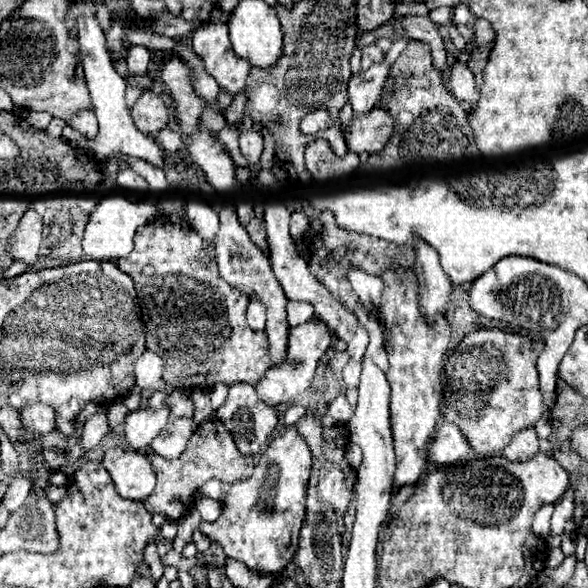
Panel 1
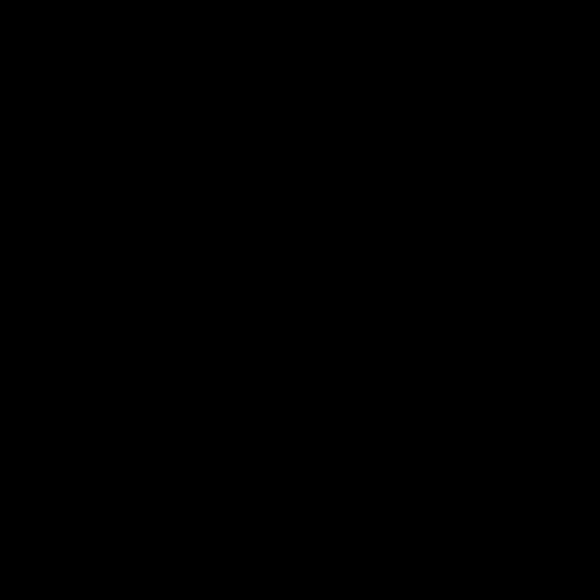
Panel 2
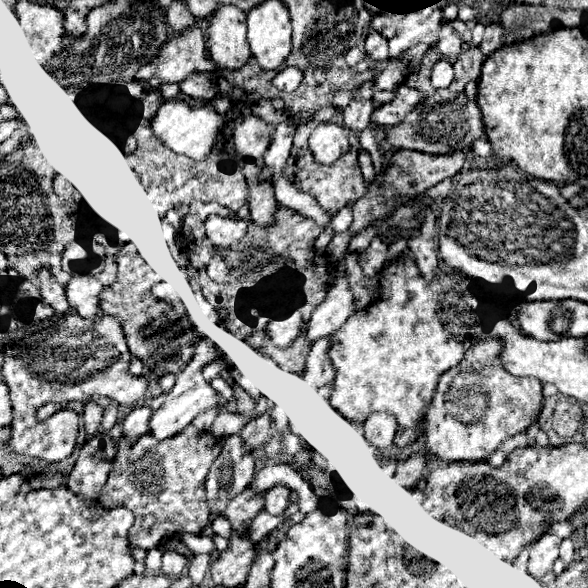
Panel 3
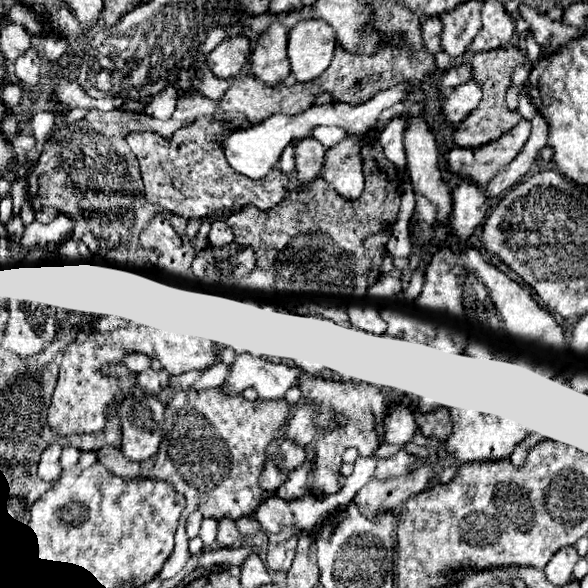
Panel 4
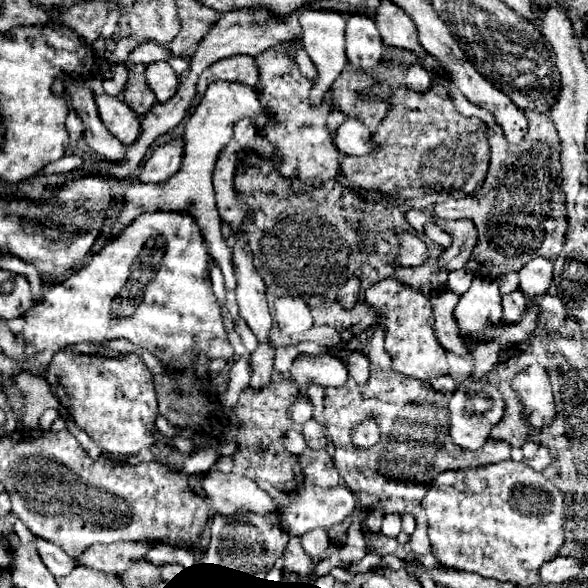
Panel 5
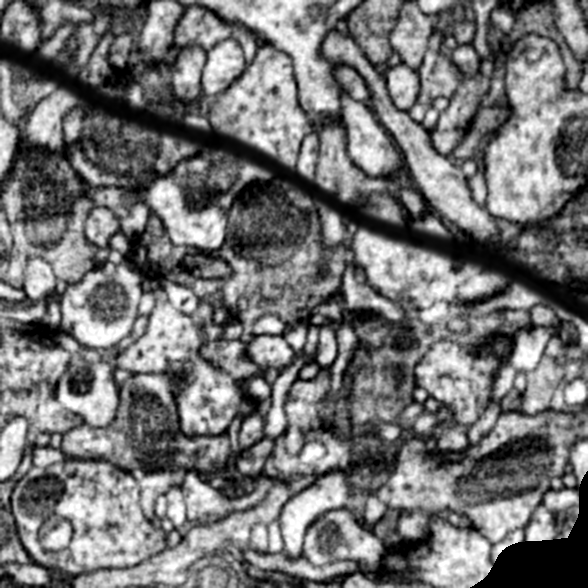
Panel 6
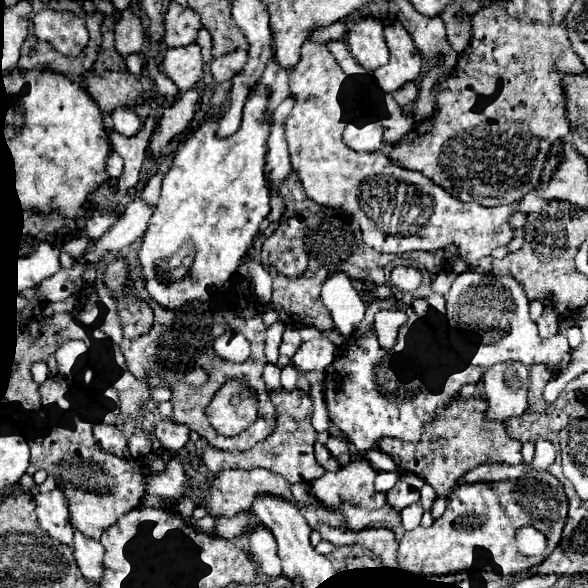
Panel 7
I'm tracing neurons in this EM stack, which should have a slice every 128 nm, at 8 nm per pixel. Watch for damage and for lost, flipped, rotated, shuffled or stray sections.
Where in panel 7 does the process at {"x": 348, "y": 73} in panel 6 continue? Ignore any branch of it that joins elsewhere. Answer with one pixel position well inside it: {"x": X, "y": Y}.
{"x": 222, "y": 69}

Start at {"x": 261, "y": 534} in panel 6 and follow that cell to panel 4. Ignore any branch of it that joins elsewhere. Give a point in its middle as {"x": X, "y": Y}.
{"x": 279, "y": 556}

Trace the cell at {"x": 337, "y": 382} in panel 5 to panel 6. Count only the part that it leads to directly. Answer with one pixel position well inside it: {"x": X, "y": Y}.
{"x": 269, "y": 351}

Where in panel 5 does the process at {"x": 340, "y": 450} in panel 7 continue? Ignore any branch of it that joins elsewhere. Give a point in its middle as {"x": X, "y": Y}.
{"x": 314, "y": 438}

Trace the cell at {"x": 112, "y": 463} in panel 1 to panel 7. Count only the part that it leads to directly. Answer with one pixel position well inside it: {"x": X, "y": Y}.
{"x": 505, "y": 385}

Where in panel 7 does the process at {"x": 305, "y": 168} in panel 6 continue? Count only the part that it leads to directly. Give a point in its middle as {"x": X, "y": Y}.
{"x": 277, "y": 159}

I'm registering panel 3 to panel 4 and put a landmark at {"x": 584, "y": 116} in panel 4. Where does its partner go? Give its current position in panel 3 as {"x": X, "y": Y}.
{"x": 536, "y": 121}

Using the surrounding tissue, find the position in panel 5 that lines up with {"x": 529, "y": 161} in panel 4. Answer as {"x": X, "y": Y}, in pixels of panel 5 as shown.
{"x": 103, "y": 136}

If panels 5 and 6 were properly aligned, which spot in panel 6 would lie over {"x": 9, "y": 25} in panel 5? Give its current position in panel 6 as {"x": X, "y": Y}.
{"x": 542, "y": 27}

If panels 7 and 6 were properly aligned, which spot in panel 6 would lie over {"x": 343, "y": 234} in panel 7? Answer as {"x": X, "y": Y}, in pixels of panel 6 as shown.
{"x": 260, "y": 221}

